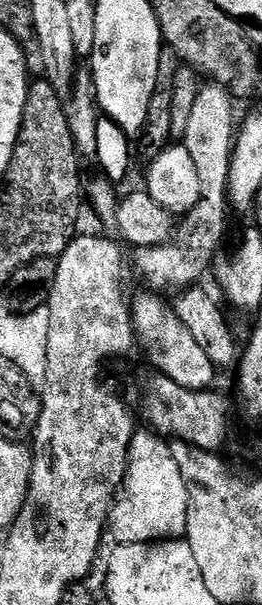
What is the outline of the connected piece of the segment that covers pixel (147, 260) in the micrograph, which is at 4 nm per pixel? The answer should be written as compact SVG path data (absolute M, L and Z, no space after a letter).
M206 83L199 88L196 95L196 103L192 103L192 115L188 115L188 127L184 144L188 155L192 155L192 163L196 163L196 172L200 175L200 199L196 207L192 207L189 213L181 218L176 232L165 245L153 245L151 249L139 249L138 269L142 277L147 281L149 288L154 291L166 291L171 285L177 291L185 291L197 286L198 281L206 272L211 272L216 258L219 256L218 248L226 237L226 209L228 213L228 175L230 174L230 157L234 153L234 139L236 136L236 117L234 121L235 98L222 85Z

